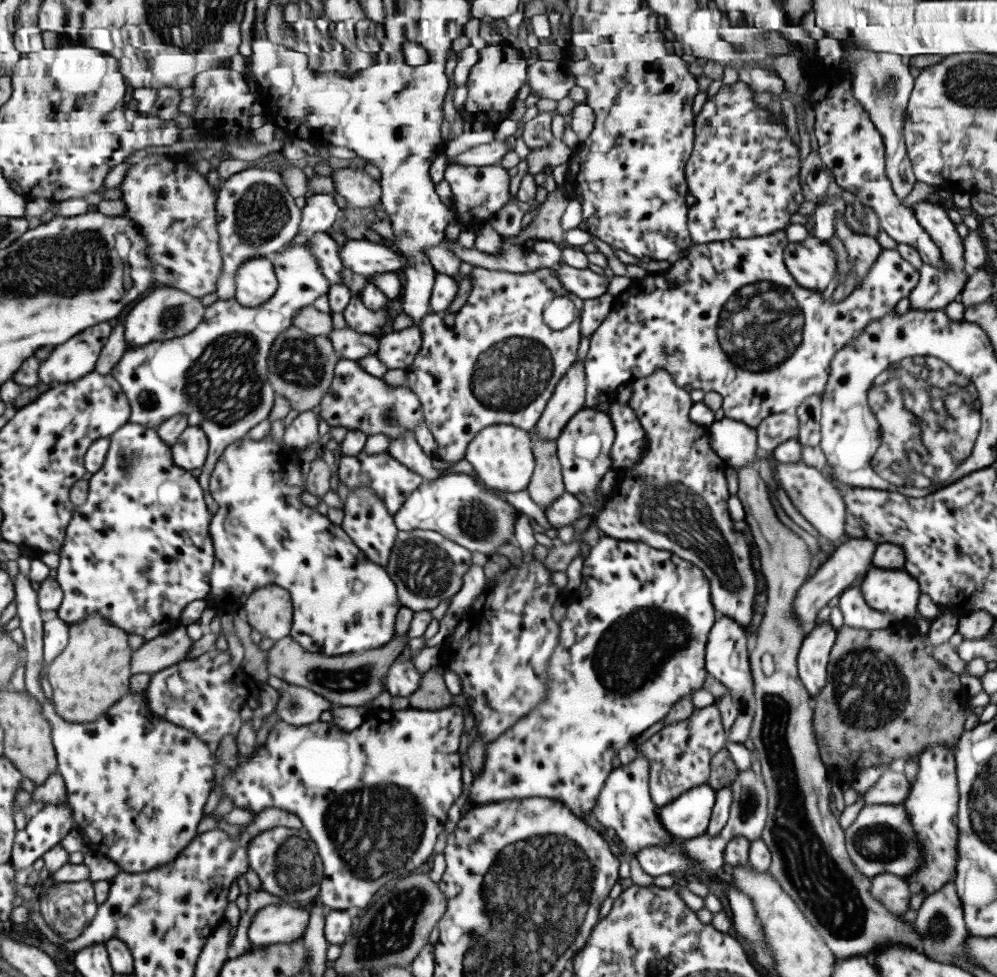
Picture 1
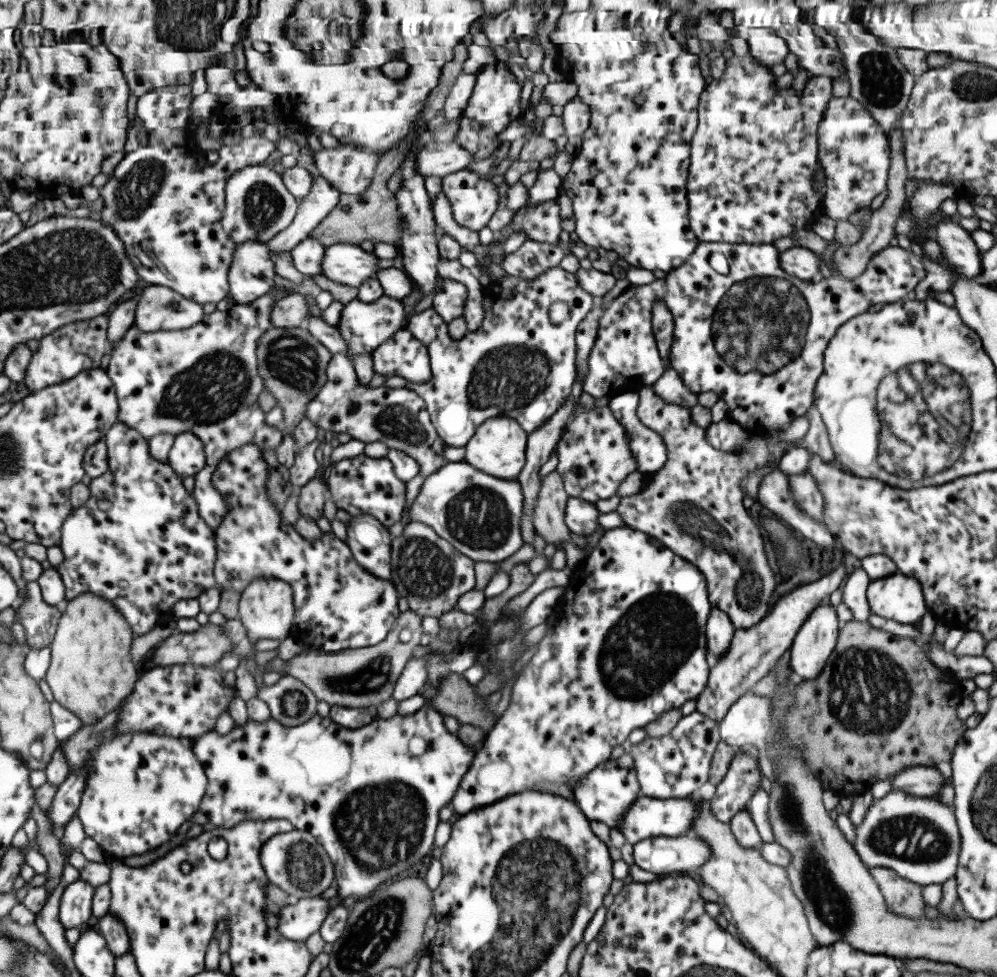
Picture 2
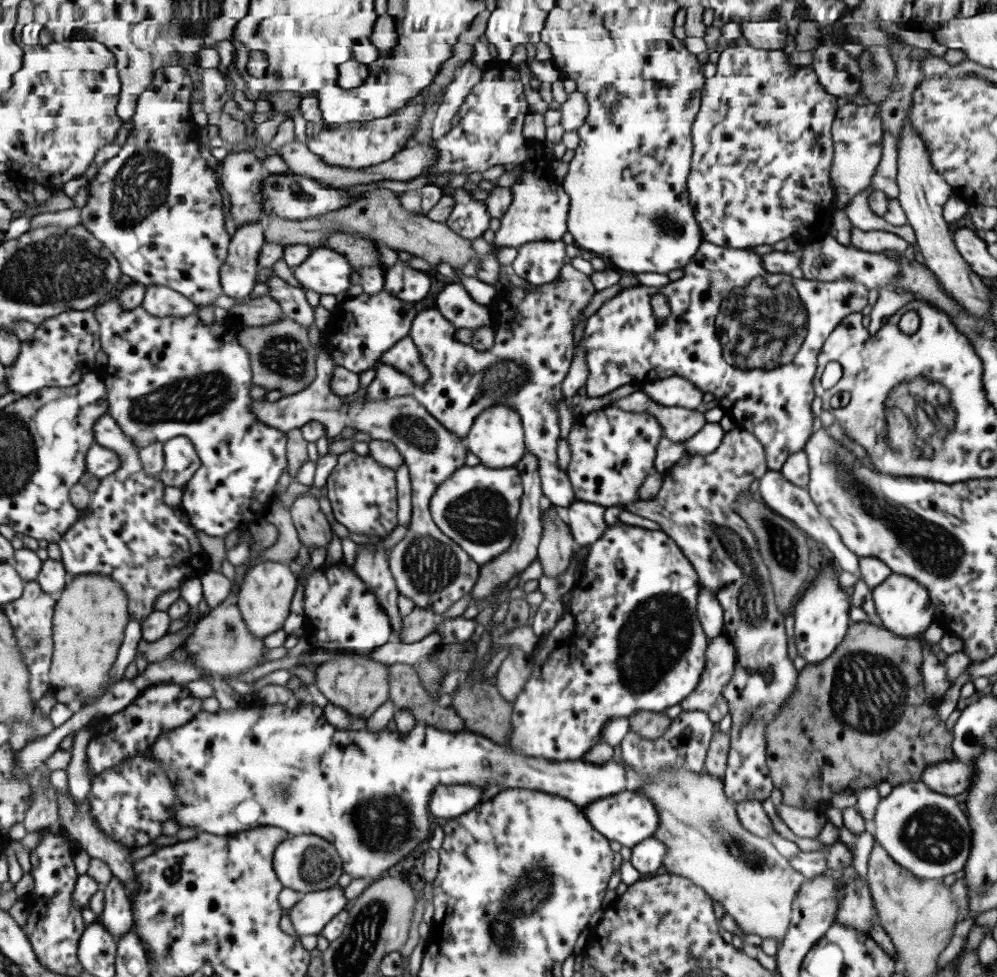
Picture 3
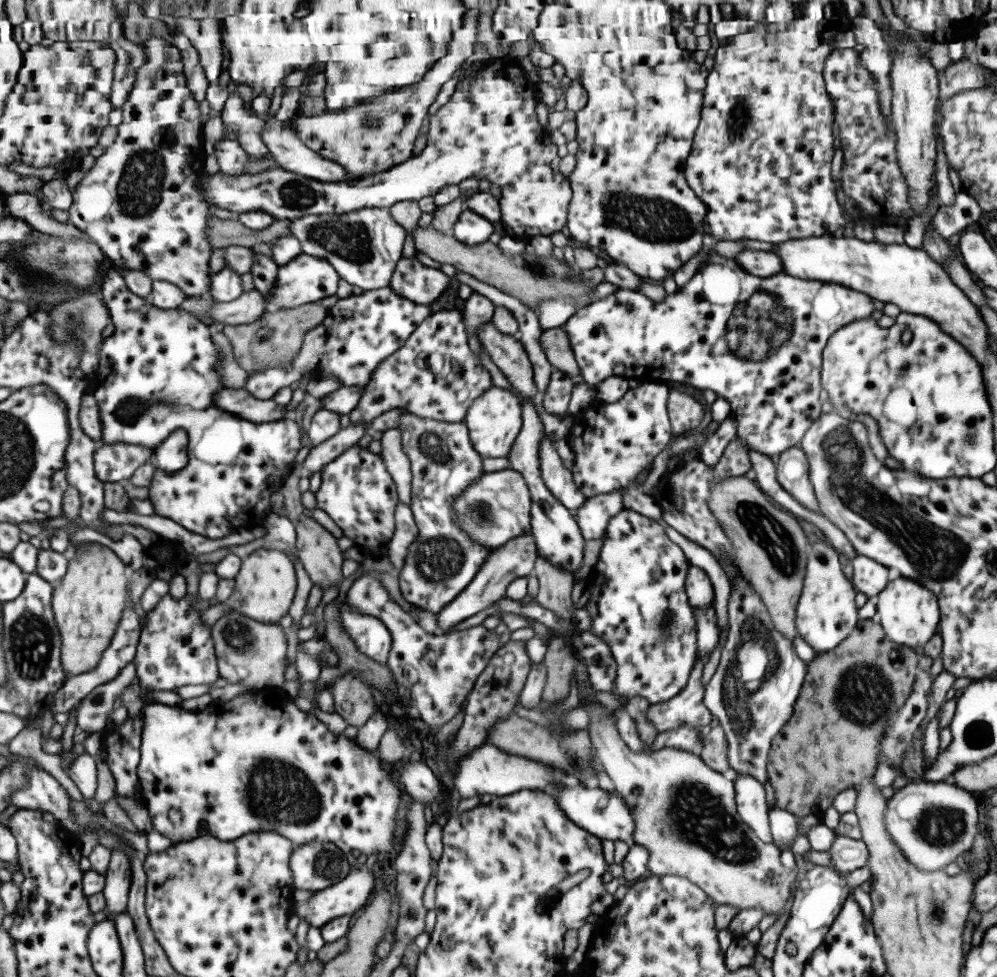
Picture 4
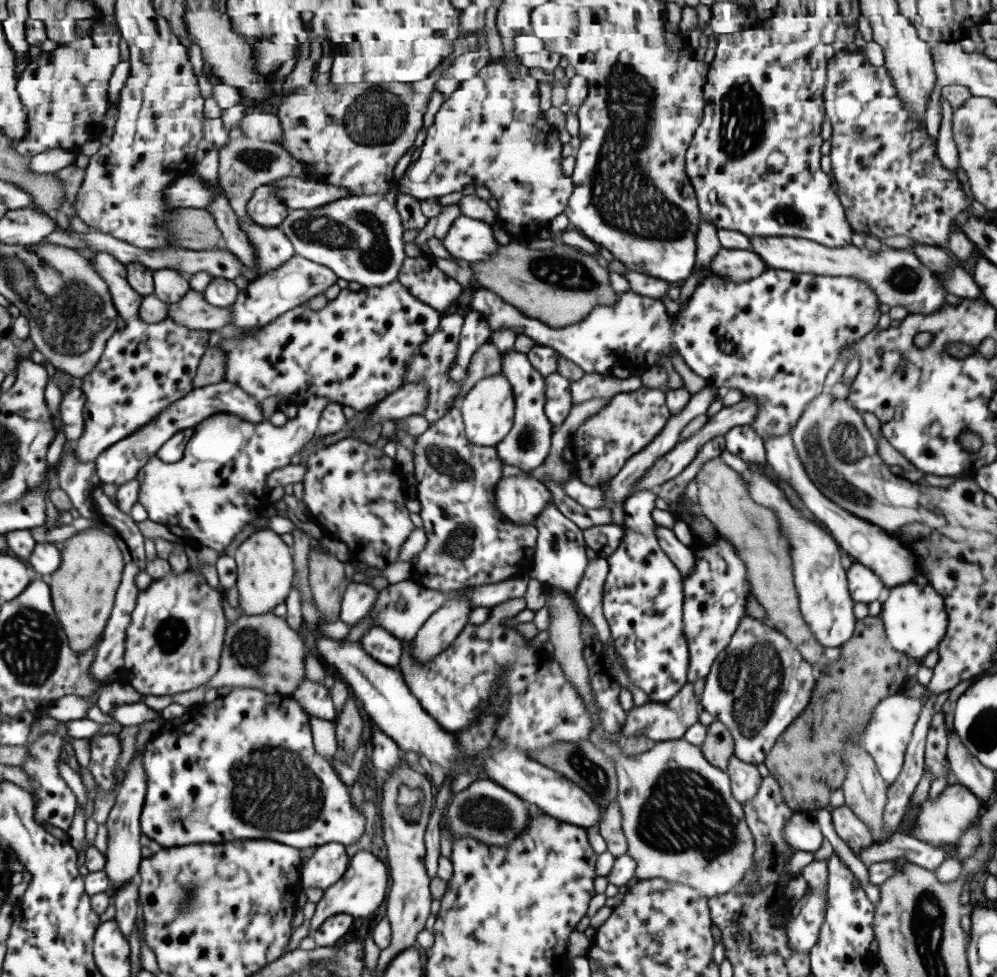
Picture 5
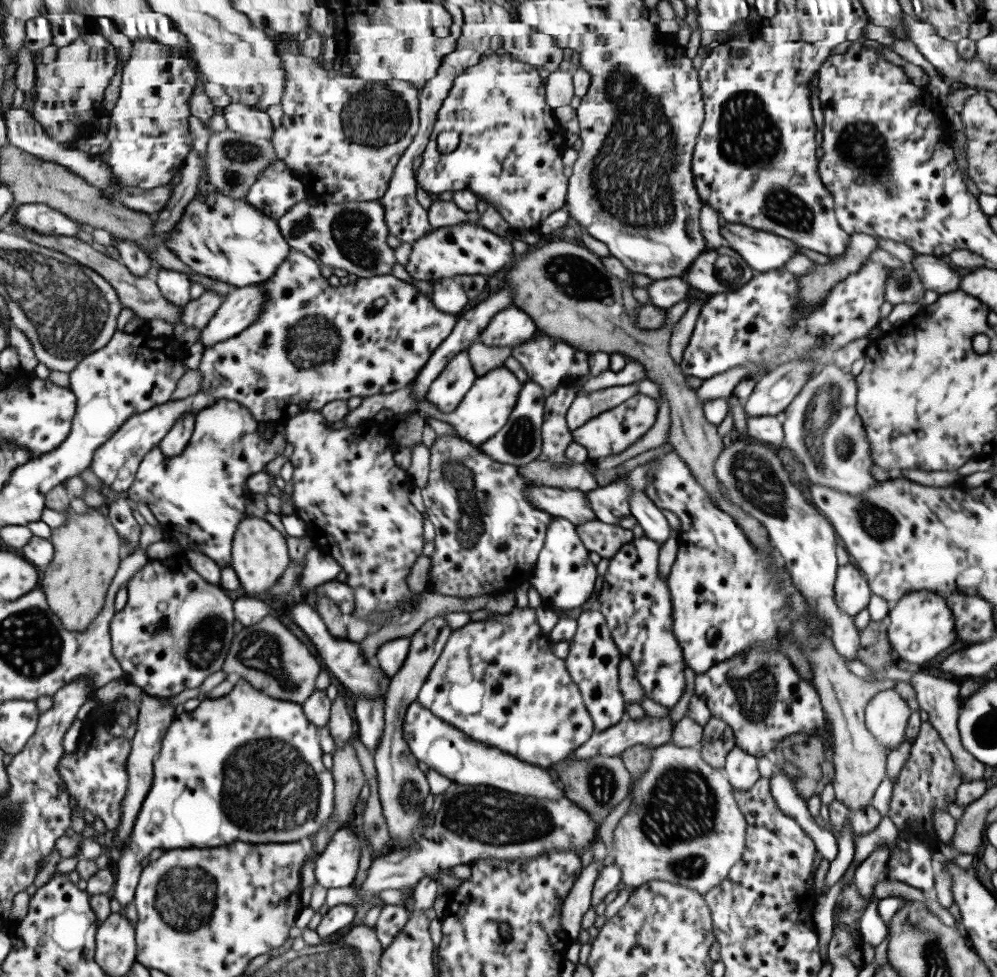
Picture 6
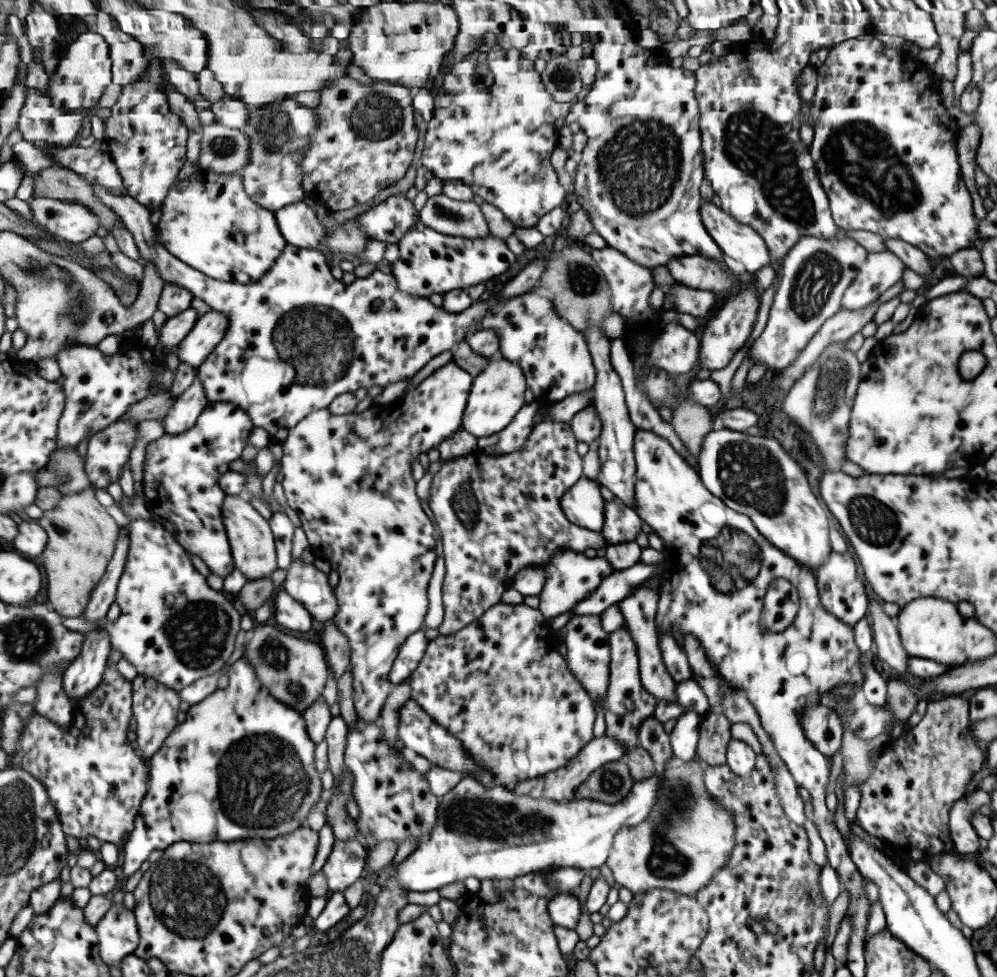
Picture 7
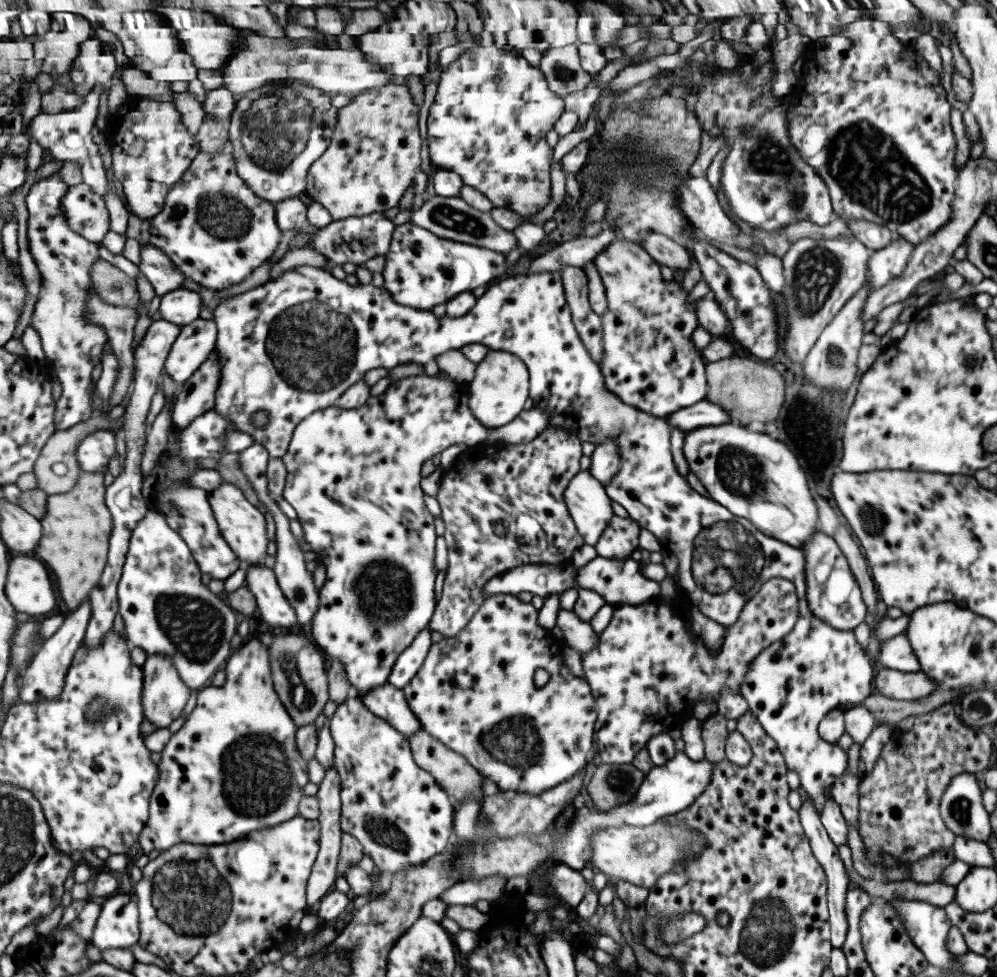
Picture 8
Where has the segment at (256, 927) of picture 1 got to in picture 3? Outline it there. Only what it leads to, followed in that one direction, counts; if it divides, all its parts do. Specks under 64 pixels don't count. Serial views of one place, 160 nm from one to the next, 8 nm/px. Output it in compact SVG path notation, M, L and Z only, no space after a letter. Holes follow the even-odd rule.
M335 885L304 893L288 910L288 917L297 936L319 935L323 926L346 909L349 903L343 895L343 889Z

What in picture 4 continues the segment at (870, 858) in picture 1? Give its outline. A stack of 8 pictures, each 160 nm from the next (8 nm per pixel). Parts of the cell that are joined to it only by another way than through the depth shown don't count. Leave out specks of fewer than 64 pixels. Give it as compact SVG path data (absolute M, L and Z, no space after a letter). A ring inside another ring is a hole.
M947 780L907 782L886 801L886 835L911 866L924 871L943 870L955 863L958 854L970 849L979 824L979 808L980 797Z

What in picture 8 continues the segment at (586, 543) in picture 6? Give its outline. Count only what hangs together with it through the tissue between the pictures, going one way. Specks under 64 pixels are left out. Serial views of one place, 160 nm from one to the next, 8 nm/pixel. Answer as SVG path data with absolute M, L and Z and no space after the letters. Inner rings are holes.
M547 426L529 442L493 445L485 443L480 447L472 447L461 453L453 464L445 469L436 500L444 524L442 537L446 544L447 564L441 596L428 623L427 628L430 631L449 638L463 630L471 616L479 610L479 605L487 598L482 594L482 587L490 578L527 564L570 564L572 555L584 542L576 531L562 494L569 480L580 471L578 462L582 455L581 443L577 434L556 426ZM522 521L541 526L541 532L545 534L545 550L527 548L527 540L523 540L520 535Z

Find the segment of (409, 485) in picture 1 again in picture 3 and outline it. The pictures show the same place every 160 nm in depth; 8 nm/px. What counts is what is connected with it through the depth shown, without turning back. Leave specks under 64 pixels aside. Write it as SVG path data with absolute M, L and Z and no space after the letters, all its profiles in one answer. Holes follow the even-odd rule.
M350 450L337 455L322 494L330 502L334 519L348 532L378 539L388 535L398 525L394 470L379 465L368 454L358 455Z

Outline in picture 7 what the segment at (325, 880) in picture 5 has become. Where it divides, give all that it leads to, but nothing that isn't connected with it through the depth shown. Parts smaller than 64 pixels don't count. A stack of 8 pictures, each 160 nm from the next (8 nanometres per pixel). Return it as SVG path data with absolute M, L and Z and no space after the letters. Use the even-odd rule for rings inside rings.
M334 839L332 849L325 860L325 864L321 868L327 881L329 893L342 892L345 888L351 886L355 880L366 875L364 869L366 851L366 847L360 839L346 840L345 842Z

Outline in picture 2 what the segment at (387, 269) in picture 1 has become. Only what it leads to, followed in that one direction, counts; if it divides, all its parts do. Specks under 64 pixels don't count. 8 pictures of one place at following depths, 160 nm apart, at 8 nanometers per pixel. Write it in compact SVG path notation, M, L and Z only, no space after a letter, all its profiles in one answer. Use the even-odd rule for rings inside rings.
M334 243L325 247L320 274L331 282L358 287L378 271L374 265L376 259L373 252L366 253L359 245Z

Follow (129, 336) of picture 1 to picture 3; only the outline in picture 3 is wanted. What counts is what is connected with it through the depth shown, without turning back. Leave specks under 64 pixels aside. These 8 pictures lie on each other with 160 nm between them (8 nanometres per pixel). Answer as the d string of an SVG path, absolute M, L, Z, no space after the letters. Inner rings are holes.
M149 285L146 287L140 305L150 315L157 318L183 318L191 313L195 313L195 310L197 310L195 303L192 303L184 295L173 290L172 287L159 285Z

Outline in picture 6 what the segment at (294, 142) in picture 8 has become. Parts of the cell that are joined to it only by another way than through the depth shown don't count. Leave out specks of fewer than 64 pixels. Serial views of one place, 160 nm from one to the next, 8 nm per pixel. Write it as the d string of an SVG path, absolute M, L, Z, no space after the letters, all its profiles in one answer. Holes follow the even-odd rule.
M273 159L265 170L259 172L254 184L244 194L244 199L276 221L293 204L303 201L306 193L292 171L284 167L283 161Z

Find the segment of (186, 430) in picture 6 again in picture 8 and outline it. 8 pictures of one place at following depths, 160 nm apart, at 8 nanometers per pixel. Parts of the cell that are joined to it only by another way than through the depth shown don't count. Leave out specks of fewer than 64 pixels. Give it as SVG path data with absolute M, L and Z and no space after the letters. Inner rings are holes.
M213 348L208 358L177 391L172 406L172 421L176 425L185 428L192 420L212 409L219 377L220 360Z

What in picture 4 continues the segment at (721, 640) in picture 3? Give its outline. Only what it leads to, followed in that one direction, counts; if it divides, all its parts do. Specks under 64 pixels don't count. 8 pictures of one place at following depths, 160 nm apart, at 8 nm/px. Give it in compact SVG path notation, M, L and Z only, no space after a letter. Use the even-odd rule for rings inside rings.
M696 659L685 686L669 701L650 704L645 710L647 721L661 734L681 726L701 727L709 725L713 717L702 705L704 686L701 685L701 669L707 659Z

